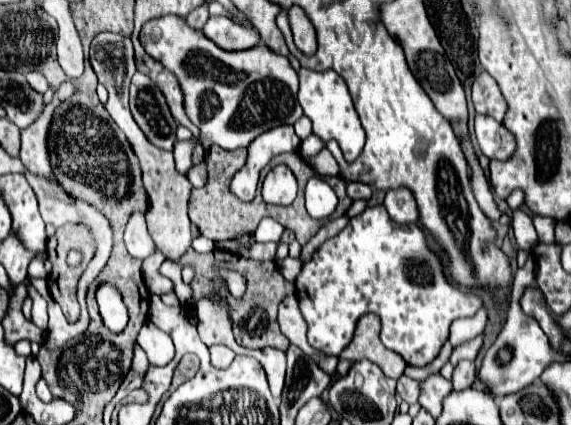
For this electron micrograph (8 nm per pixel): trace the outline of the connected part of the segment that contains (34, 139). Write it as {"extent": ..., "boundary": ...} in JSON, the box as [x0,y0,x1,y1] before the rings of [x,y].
{"extent":[21,82,77,180],"boundary":[[[63,82],[59,90],[55,92],[53,100],[45,106],[45,114],[29,126],[29,130],[21,130],[21,162],[23,166],[45,180],[55,180],[53,170],[51,170],[51,160],[49,160],[49,128],[55,116],[55,110],[67,102],[77,88],[71,82]]]}

